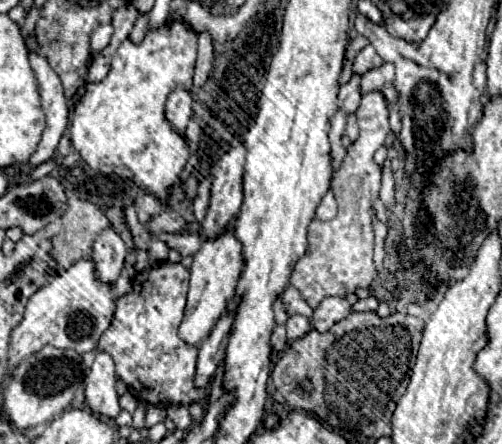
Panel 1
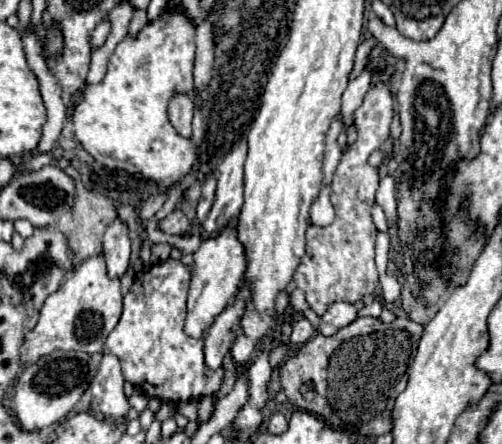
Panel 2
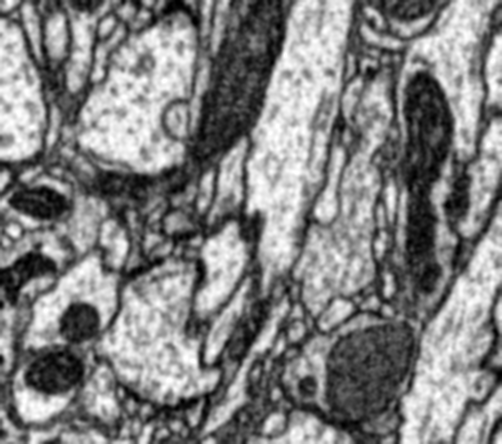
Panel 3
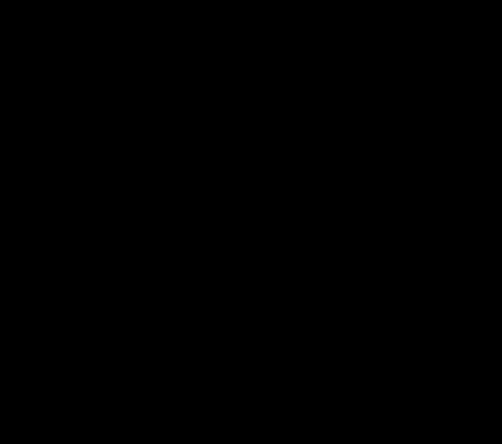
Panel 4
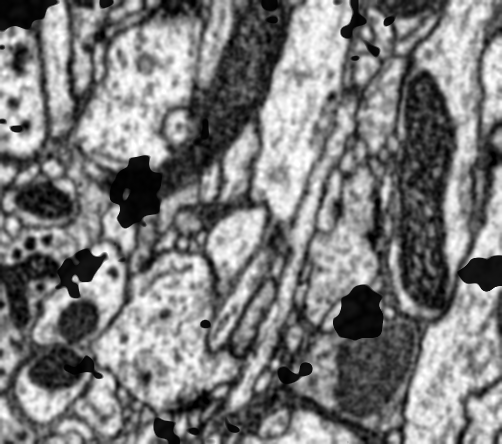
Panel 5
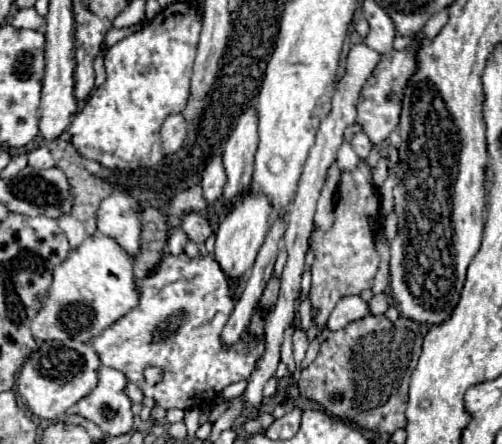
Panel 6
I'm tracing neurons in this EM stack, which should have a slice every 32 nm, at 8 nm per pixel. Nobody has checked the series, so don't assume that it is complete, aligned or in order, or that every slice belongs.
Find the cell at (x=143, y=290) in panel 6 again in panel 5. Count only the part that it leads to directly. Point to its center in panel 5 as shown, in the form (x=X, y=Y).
(x=163, y=332)

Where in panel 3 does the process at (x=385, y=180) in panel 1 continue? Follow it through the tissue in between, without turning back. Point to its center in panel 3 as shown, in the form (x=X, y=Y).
(x=391, y=193)

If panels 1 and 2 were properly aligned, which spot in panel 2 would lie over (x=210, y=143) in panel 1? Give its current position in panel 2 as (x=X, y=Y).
(x=214, y=145)

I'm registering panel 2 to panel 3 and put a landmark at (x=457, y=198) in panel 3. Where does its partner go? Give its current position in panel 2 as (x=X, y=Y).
(x=458, y=203)

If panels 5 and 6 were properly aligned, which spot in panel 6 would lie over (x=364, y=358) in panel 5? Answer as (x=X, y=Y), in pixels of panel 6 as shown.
(x=368, y=359)

